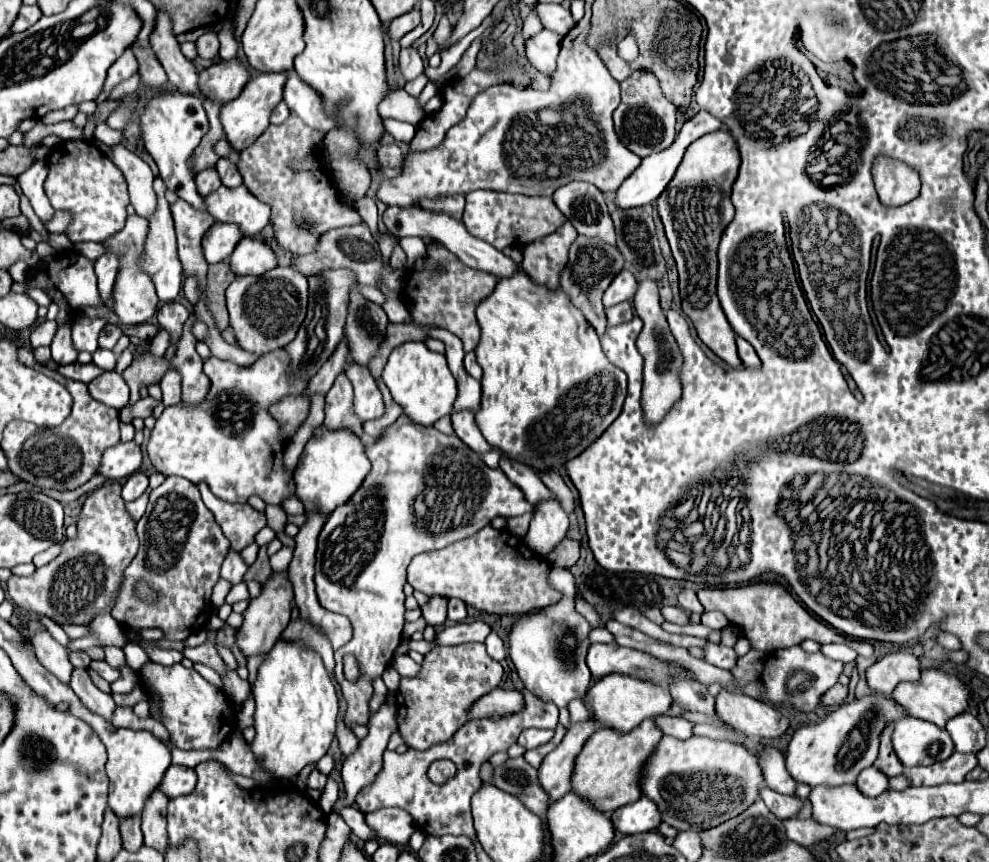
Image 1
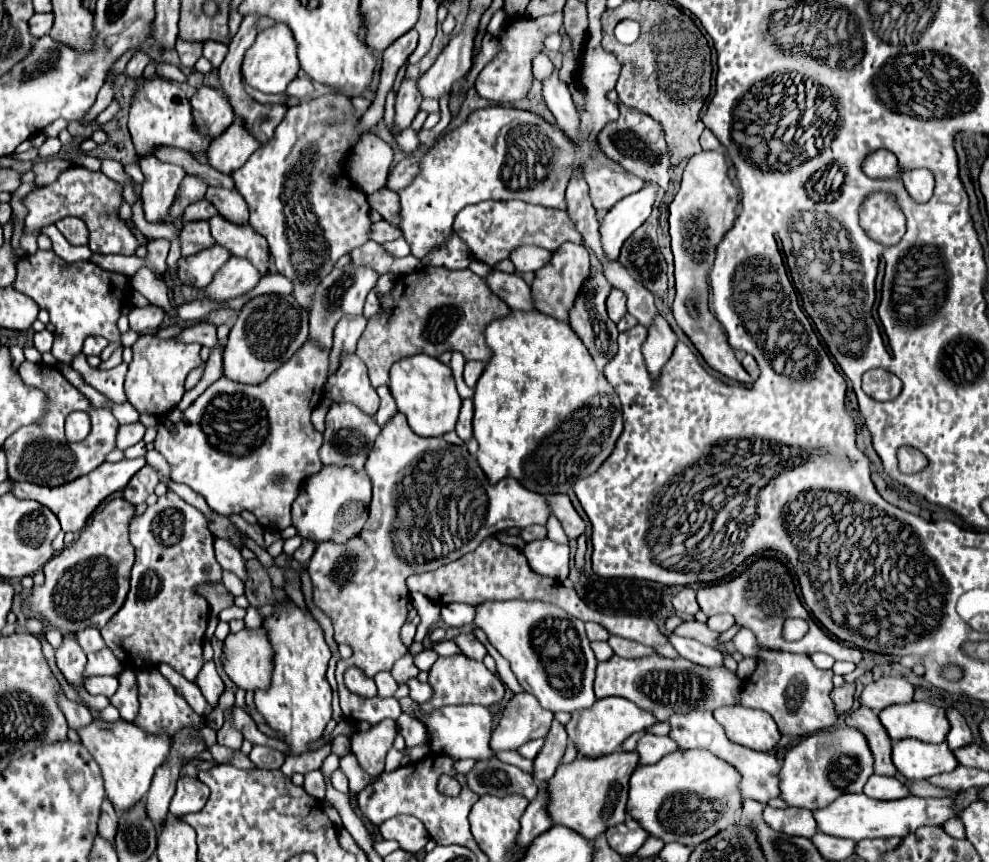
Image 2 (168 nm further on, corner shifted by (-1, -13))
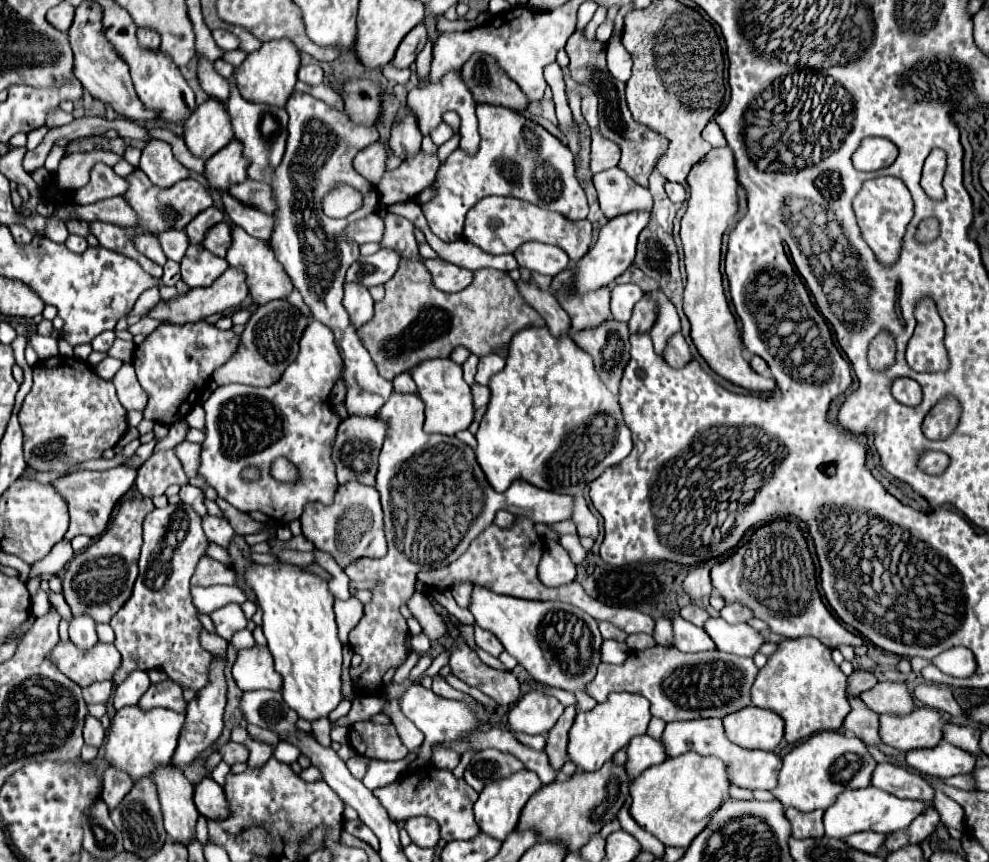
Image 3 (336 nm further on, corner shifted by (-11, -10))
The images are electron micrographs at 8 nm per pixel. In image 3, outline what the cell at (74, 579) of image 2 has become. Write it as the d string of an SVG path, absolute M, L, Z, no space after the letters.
M149 497L121 499L107 531L69 561L63 575L63 597L75 617L89 615L95 623L109 623L129 599L137 579L137 559L143 543L141 523L149 511L153 511L153 501Z

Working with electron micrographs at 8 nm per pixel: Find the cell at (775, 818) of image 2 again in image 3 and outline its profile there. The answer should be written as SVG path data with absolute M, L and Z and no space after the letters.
M785 809L785 819L791 823L791 835L797 839L805 839L805 837L821 837L823 835L823 811L811 811L811 813L803 813L797 809Z

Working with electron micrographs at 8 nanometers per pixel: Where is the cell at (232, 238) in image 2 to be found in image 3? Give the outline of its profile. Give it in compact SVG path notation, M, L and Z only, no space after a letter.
M231 225L231 247L227 251L227 257L231 267L243 267L245 275L247 275L247 285L251 291L251 297L255 299L255 303L265 305L273 299L285 299L289 295L289 291L293 289L293 283L289 279L289 275L285 275L285 269L281 267L281 263L277 263L277 257L269 245L269 241L261 241L257 237L249 237L245 233L245 229Z

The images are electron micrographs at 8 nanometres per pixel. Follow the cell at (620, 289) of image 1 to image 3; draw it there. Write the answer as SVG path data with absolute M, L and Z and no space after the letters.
M629 283L629 285L615 285L611 291L611 313L617 321L627 321L635 303L643 297L643 291Z

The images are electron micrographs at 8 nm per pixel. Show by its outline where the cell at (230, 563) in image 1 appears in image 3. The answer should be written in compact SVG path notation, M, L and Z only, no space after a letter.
M211 515L203 517L203 531L211 543L221 545L223 549L229 549L235 537L235 529L229 525L229 521Z

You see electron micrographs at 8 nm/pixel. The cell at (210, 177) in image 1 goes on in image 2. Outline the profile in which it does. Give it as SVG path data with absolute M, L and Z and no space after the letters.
M199 200L185 210L181 222L187 224L187 222L195 222L195 220L211 220L215 214L217 214L215 206L211 206L207 200Z

